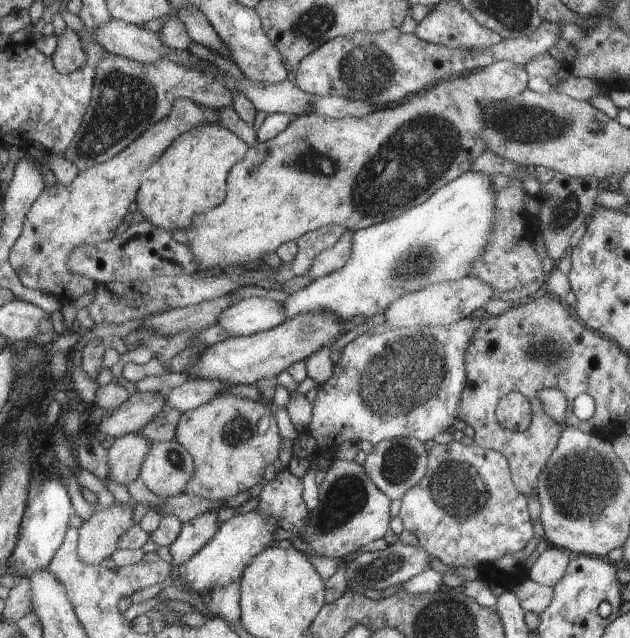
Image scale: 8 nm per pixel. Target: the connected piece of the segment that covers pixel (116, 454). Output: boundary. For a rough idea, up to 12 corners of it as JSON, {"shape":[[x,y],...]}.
{"shape":[[141,433],[112,439],[107,479],[127,486],[153,442]]}

